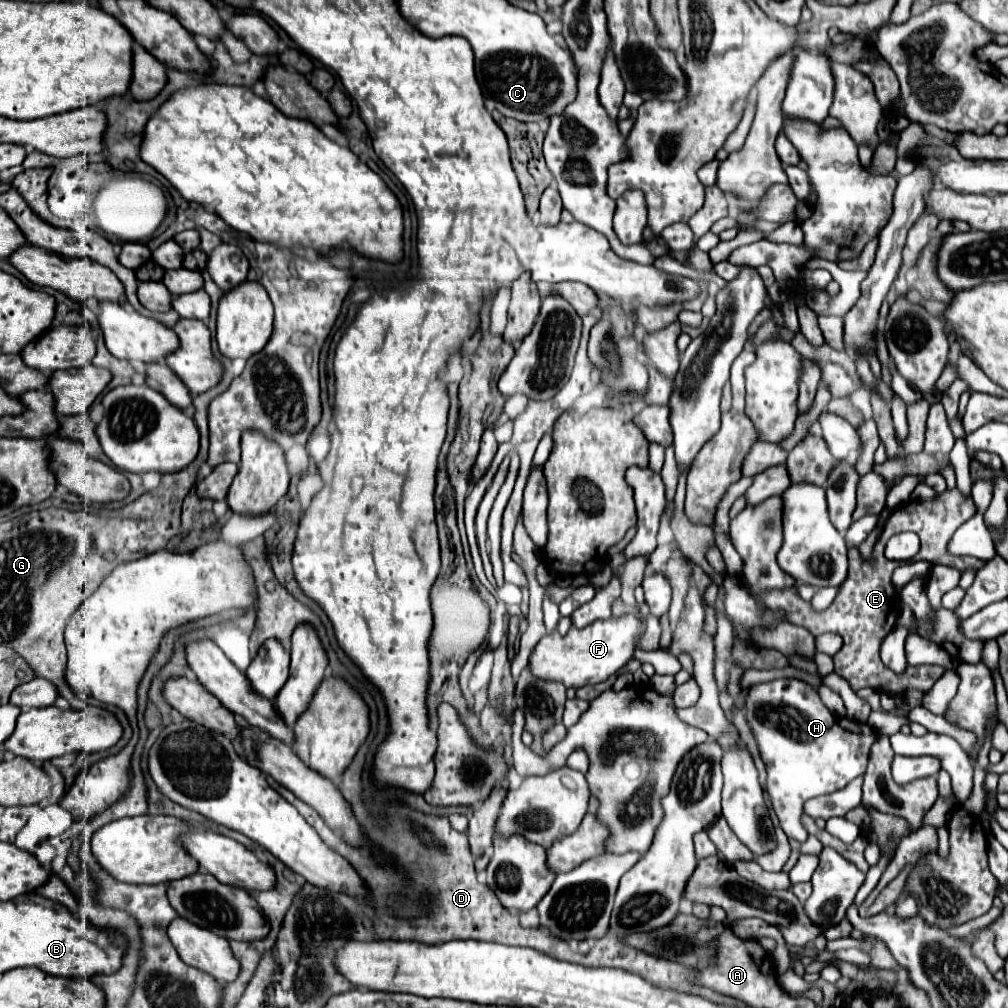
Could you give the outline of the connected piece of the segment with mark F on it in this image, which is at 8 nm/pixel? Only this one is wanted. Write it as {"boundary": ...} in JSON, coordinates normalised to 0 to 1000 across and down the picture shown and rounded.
{"boundary":[[[619,609],[615,613],[591,615],[589,619],[573,625],[565,623],[562,631],[554,627],[540,631],[528,651],[526,651],[526,665],[530,671],[540,675],[554,675],[562,683],[577,683],[581,679],[593,679],[603,675],[613,663],[629,653],[629,645],[635,641],[635,633],[639,629],[639,619],[629,609]]]}

